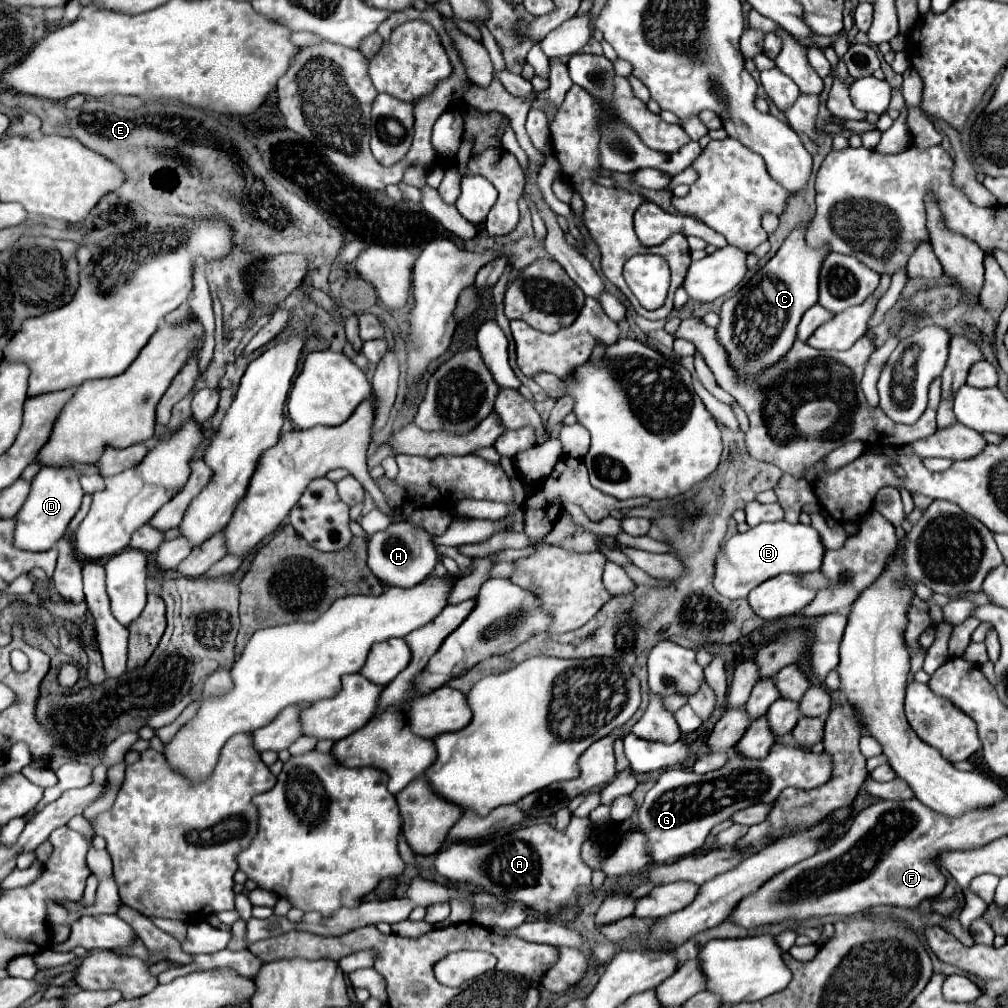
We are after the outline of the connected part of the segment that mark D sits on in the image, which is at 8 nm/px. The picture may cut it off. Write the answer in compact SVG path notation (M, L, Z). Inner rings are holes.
M41 468L31 482L31 492L15 516L13 546L27 552L51 550L65 534L69 520L81 506L83 490L79 486L79 476L71 468Z

